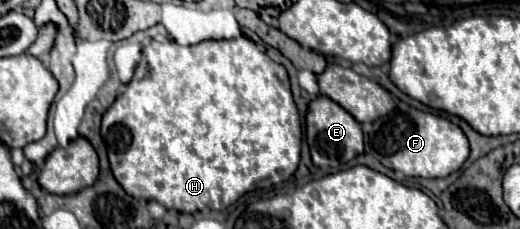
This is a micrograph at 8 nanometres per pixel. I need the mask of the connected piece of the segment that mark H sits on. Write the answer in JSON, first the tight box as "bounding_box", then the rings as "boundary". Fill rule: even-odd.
{"bounding_box":[101,36,301,212],"boundary":[[[239,36],[233,40],[203,40],[193,46],[181,46],[173,40],[167,40],[167,42],[151,40],[149,44],[143,46],[141,56],[143,58],[137,64],[131,82],[117,96],[113,106],[103,114],[103,122],[101,122],[101,136],[107,146],[113,176],[117,178],[117,182],[123,186],[123,190],[129,196],[143,198],[143,200],[157,200],[165,208],[175,208],[179,212],[197,212],[203,208],[223,210],[235,200],[239,200],[243,194],[253,190],[257,182],[269,178],[273,184],[279,184],[297,170],[299,154],[301,154],[301,120],[299,120],[299,112],[297,112],[293,94],[289,88],[287,70],[283,68],[283,64],[273,62],[265,52],[257,50],[253,40]]]}

